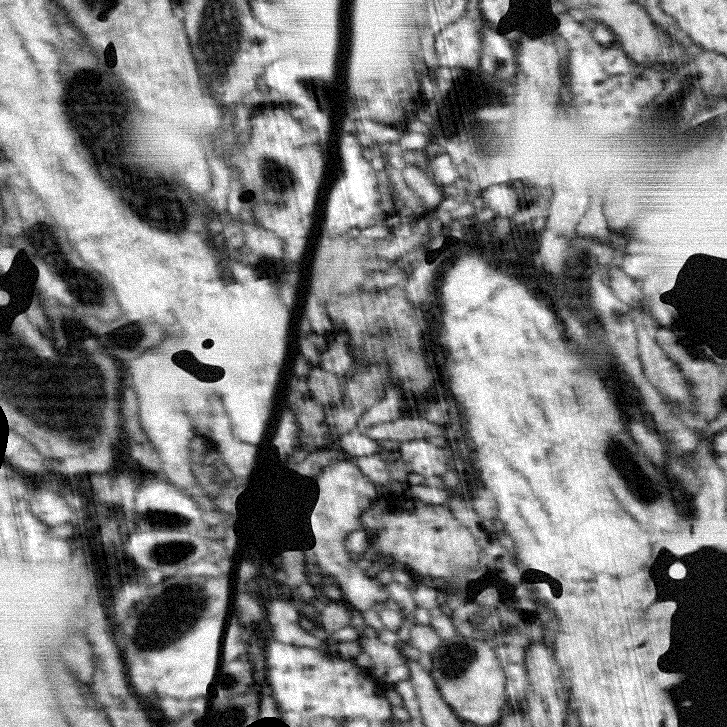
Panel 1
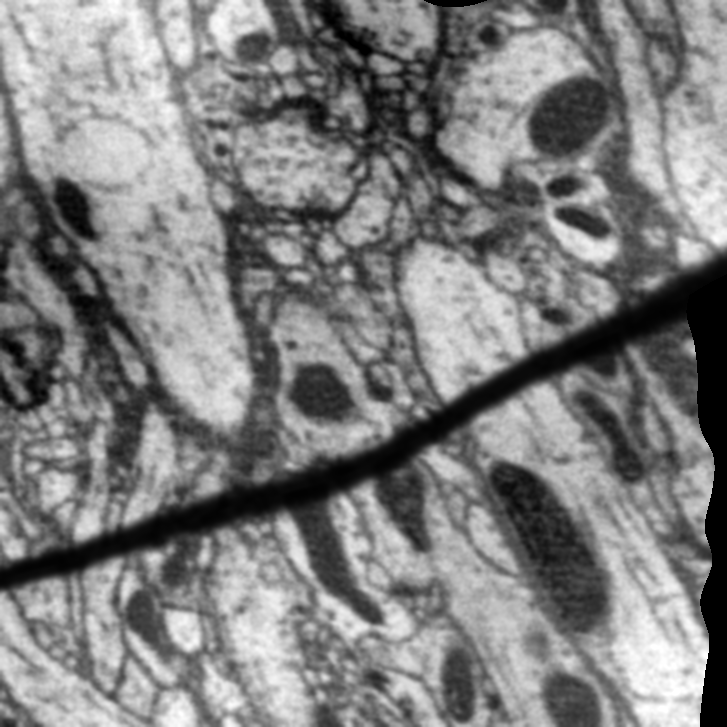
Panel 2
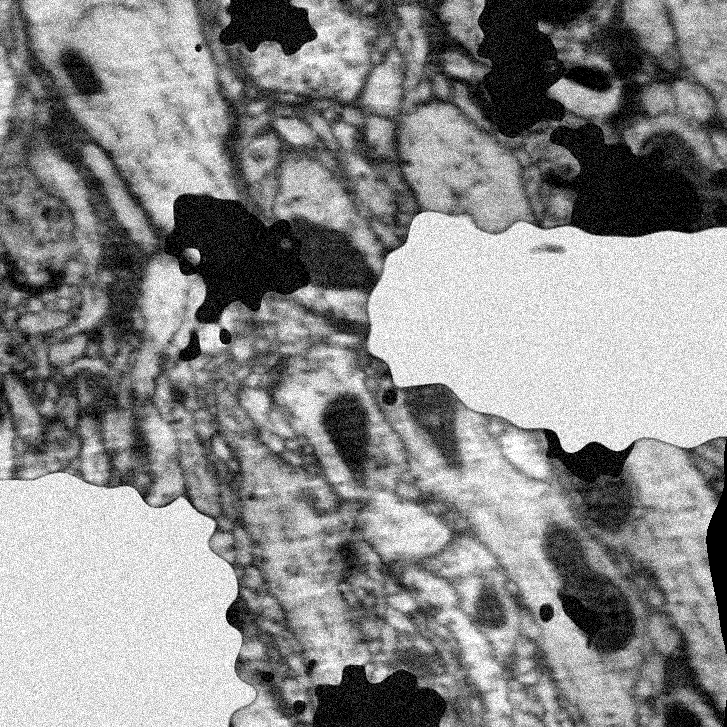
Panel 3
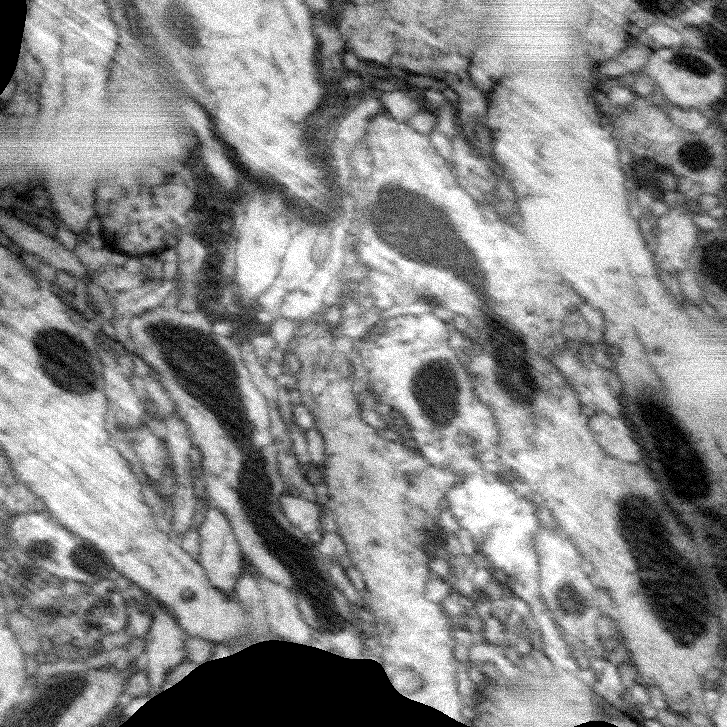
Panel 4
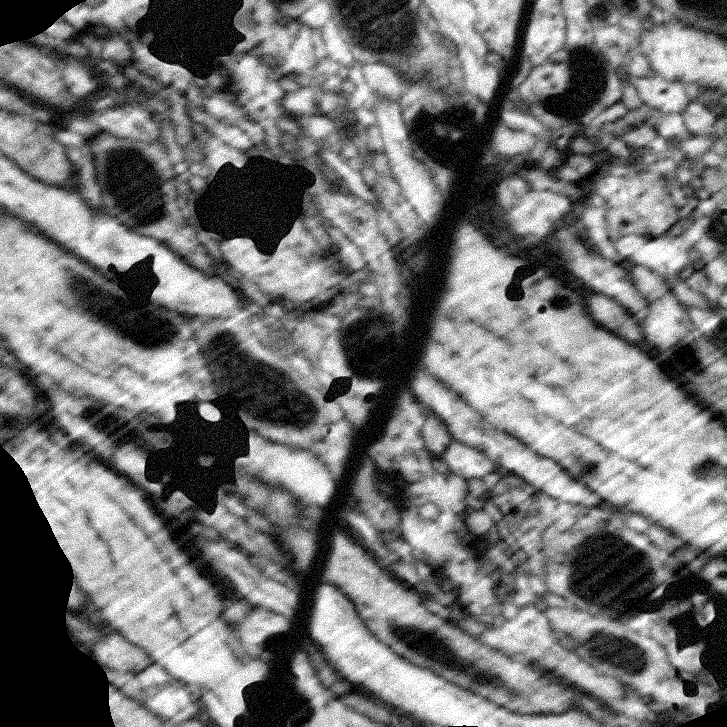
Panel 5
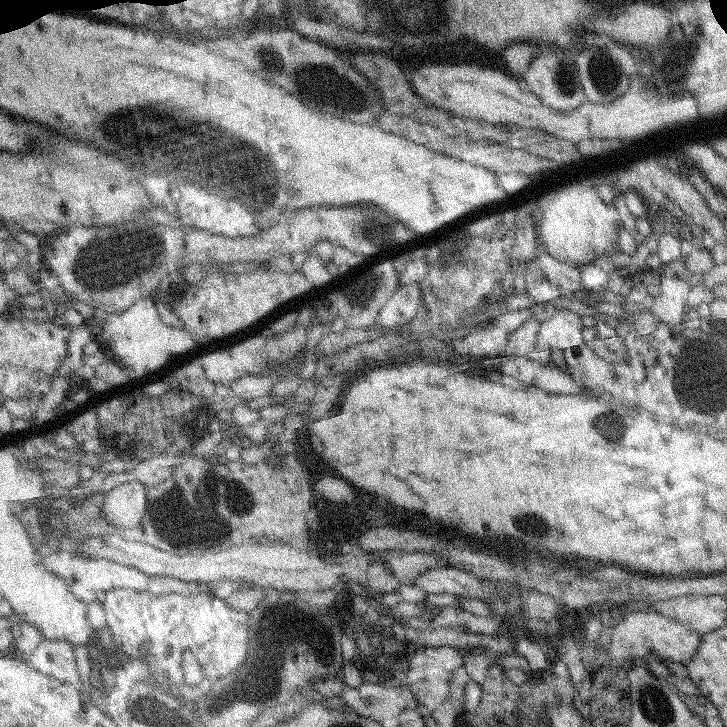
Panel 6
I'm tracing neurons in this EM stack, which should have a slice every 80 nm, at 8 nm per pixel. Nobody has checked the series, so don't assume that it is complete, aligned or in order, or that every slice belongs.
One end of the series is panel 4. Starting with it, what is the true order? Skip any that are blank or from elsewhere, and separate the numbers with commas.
4, 3, 2, 1, 6, 5

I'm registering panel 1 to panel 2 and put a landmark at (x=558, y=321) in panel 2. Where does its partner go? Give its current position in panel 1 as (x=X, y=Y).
(x=190, y=425)

